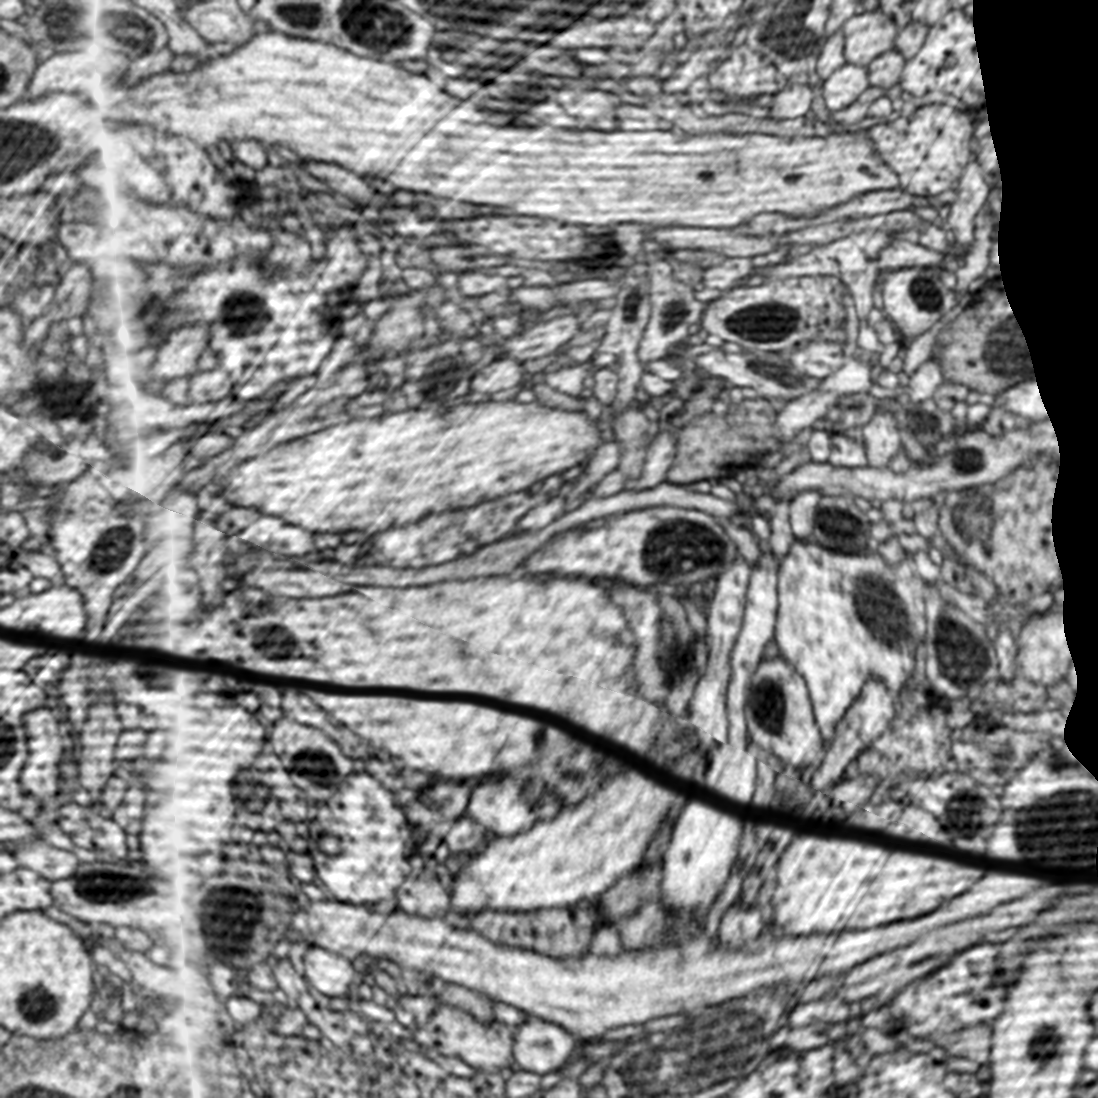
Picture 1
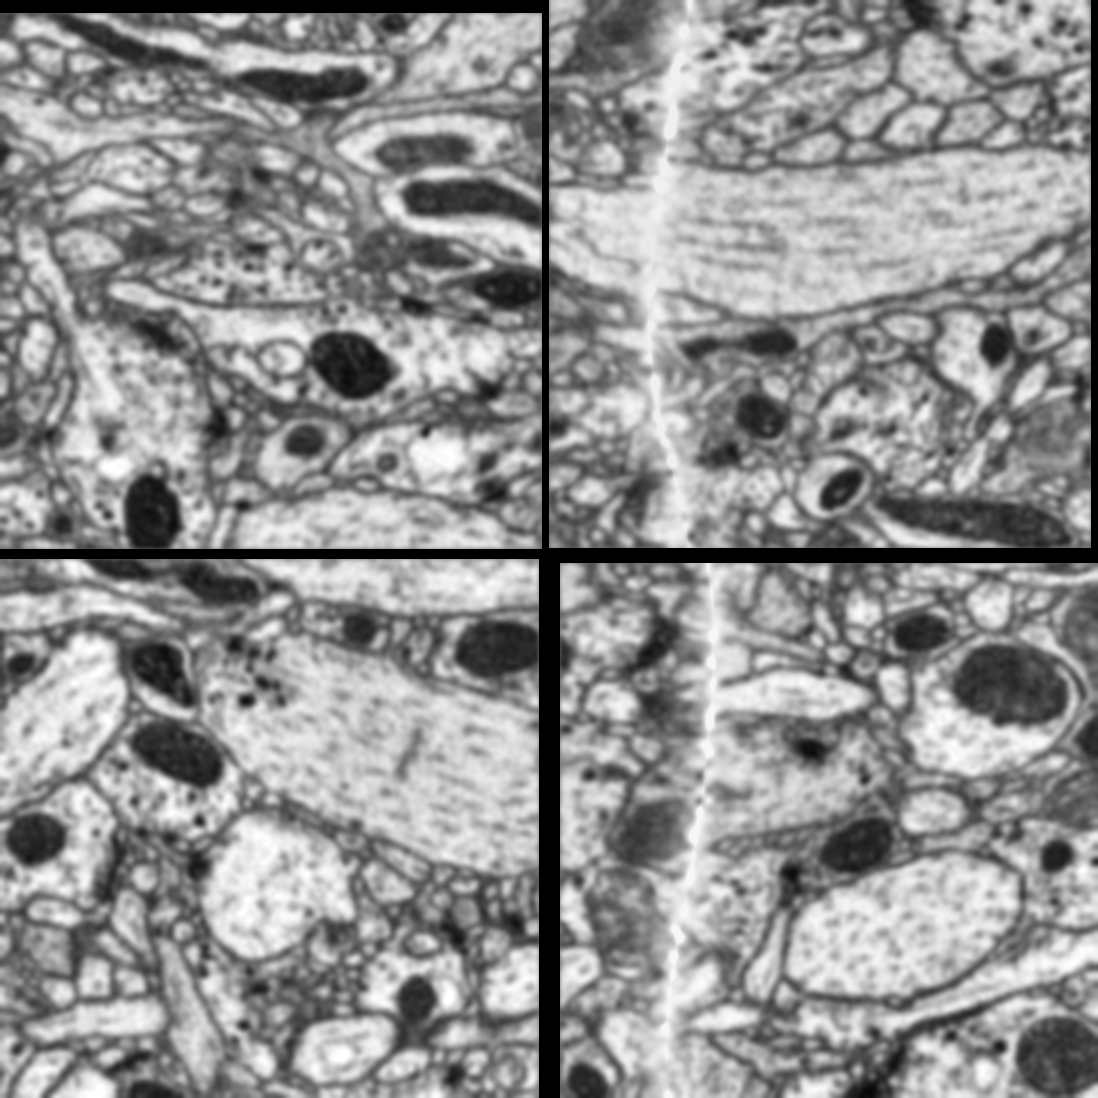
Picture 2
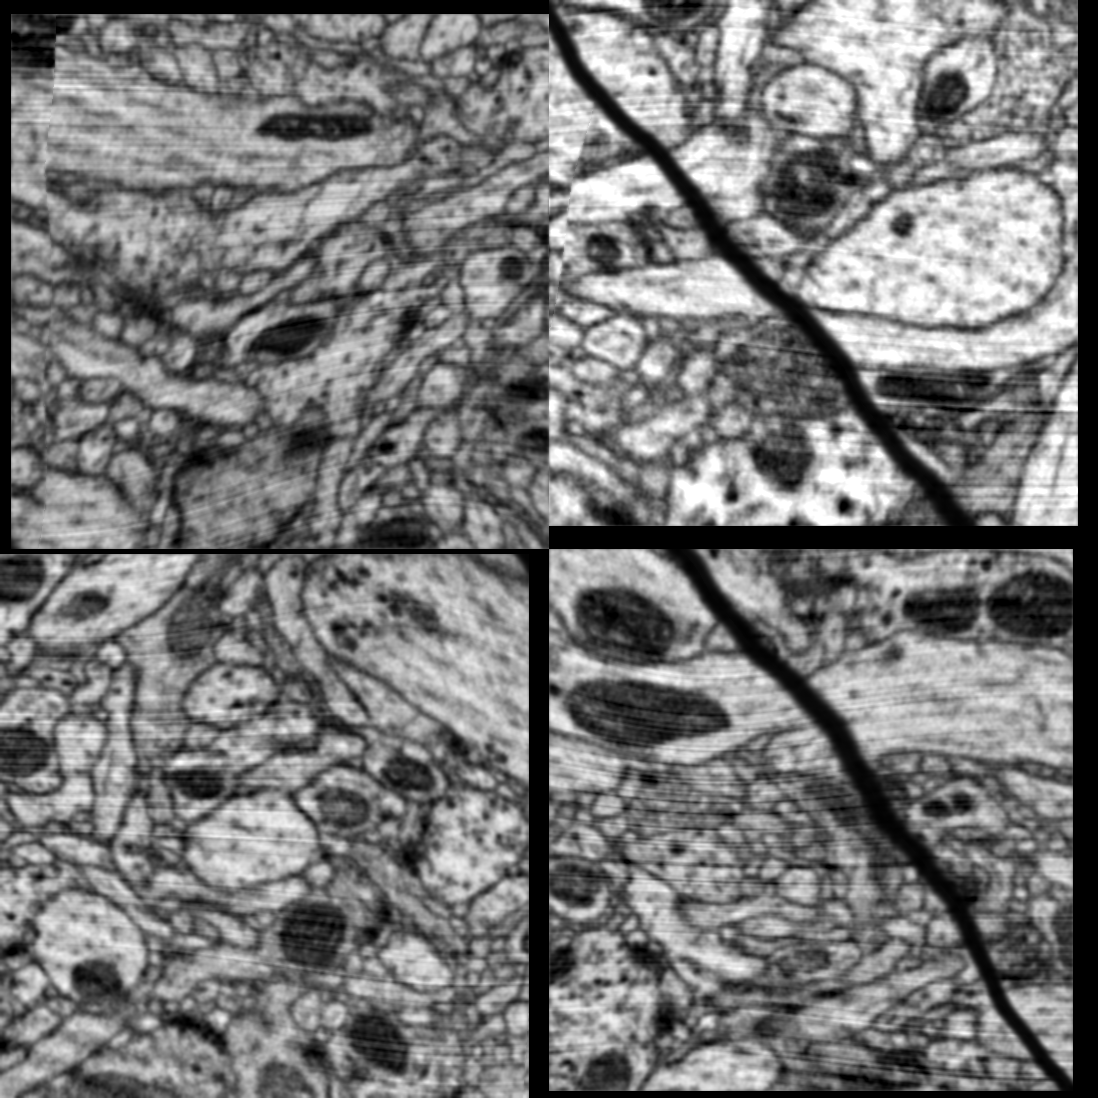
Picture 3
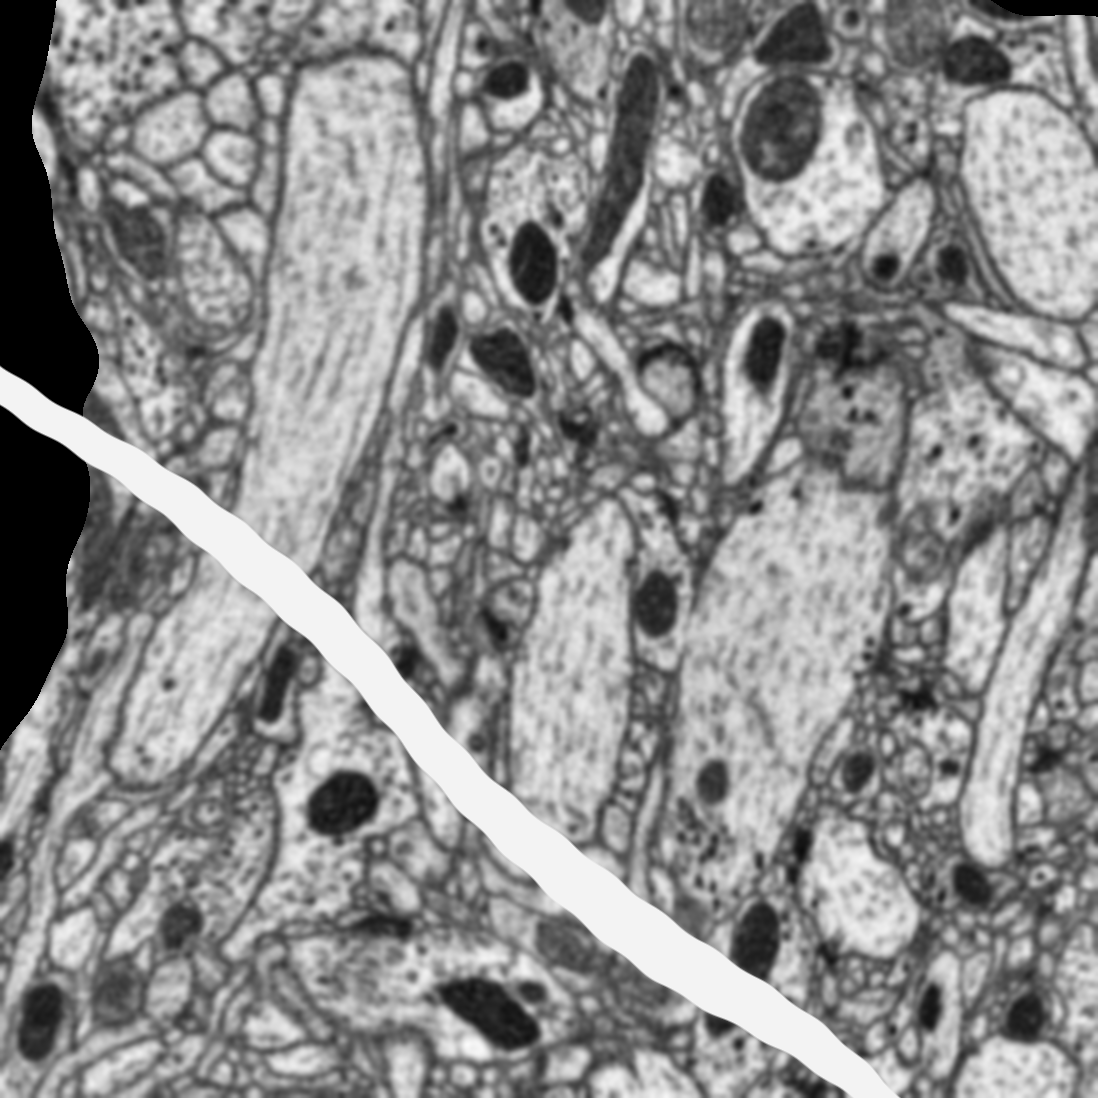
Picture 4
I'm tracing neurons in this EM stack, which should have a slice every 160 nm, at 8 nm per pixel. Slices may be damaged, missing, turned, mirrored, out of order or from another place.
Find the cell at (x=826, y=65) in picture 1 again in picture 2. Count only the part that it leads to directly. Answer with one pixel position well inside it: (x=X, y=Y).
(x=863, y=121)

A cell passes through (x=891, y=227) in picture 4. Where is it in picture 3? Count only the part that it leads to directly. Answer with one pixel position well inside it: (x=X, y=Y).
(x=810, y=101)

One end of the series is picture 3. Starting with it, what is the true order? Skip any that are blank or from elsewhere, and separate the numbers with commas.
3, 1, 4, 2

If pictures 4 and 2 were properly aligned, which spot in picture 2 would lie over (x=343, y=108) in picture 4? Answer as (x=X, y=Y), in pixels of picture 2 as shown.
(x=980, y=198)

